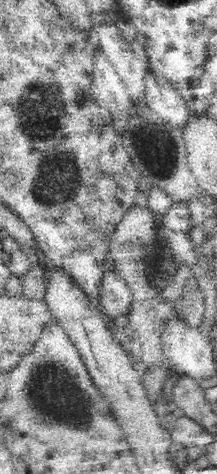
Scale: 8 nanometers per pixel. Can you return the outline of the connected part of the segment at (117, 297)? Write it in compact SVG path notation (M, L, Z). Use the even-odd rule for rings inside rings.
M106 270L104 275L104 284L102 285L102 312L114 317L118 315L128 314L134 294L126 284L126 281L116 272Z

